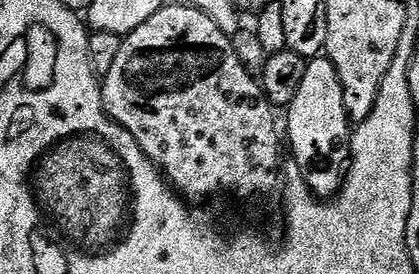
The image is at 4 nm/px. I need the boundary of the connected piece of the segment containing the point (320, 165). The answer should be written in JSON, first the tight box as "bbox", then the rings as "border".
{"bbox":[285,56,353,196],"border":[[[320,56],[308,61],[305,80],[301,84],[299,91],[297,91],[297,96],[292,100],[286,114],[285,138],[289,143],[290,153],[291,150],[295,153],[296,164],[307,173],[305,181],[311,187],[311,191],[317,196],[326,195],[327,186],[331,189],[331,192],[338,191],[347,177],[348,168],[351,167],[351,138],[349,135],[352,133],[353,126],[347,117],[343,89],[341,88],[337,68],[330,58]]]}

